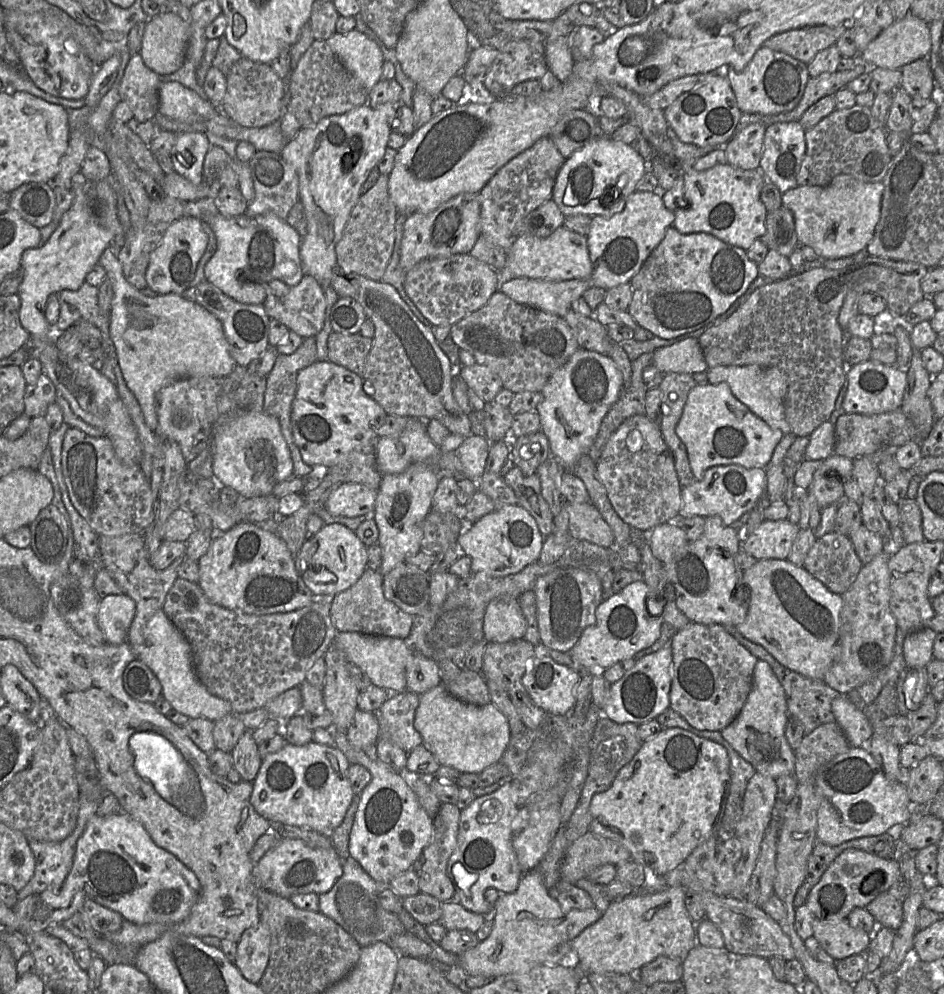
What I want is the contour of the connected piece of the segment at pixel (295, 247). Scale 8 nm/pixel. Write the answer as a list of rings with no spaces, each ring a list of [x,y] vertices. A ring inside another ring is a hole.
[[[221,213],[205,219],[215,234],[217,248],[213,256],[204,268],[205,280],[215,285],[224,294],[244,304],[263,304],[267,294],[274,290],[276,284],[284,284],[288,287],[297,285],[303,278],[303,268],[300,258],[300,245],[302,238],[298,232],[275,215],[247,216],[245,213],[239,216],[224,216]],[[285,263],[293,265],[293,270],[286,275]]]

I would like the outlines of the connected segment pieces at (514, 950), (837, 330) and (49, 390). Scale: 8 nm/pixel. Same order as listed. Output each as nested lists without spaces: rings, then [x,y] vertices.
[[[535,868],[524,873],[514,892],[499,894],[491,914],[494,925],[490,935],[458,955],[458,965],[468,976],[493,978],[538,965],[560,965],[562,958],[571,951],[574,939],[602,915],[596,907],[563,910],[558,901],[549,895],[541,874]]]
[[[867,255],[841,270],[829,270],[821,266],[790,274],[755,289],[732,315],[708,329],[697,341],[708,367],[759,365],[781,370],[787,378],[787,393],[783,400],[785,419],[796,437],[809,437],[818,426],[829,420],[846,380],[848,366],[843,358],[843,329],[838,323],[846,294],[849,291],[876,294],[884,300],[888,312],[894,317],[903,317],[913,305],[925,298],[921,281],[928,270],[914,262]]]
[[[41,374],[34,384],[26,386],[24,414],[30,418],[46,416],[47,408],[56,400],[56,389],[52,381]]]

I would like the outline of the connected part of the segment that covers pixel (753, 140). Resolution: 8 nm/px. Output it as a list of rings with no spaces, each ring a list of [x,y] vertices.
[[[753,123],[735,133],[724,146],[727,163],[744,170],[759,168],[766,127]]]

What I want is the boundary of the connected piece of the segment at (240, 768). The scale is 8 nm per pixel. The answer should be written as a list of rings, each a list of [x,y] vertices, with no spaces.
[[[245,731],[231,752],[233,767],[240,774],[242,781],[249,782],[255,780],[262,763],[252,731]]]

